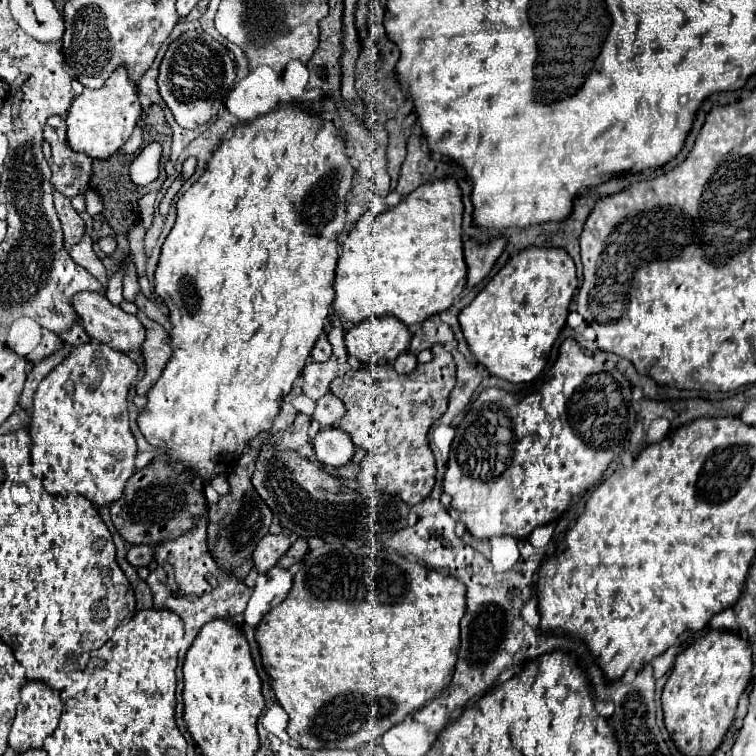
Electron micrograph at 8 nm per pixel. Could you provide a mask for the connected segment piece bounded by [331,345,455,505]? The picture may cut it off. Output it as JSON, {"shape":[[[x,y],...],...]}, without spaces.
{"shape":[[[433,345],[431,351],[433,359],[419,365],[411,375],[399,375],[391,365],[365,365],[357,371],[347,371],[331,383],[331,393],[347,407],[339,427],[351,435],[357,447],[365,449],[357,481],[365,491],[387,491],[399,495],[407,505],[423,501],[435,485],[437,469],[427,431],[445,413],[455,387],[453,355],[445,351],[445,345]]]}

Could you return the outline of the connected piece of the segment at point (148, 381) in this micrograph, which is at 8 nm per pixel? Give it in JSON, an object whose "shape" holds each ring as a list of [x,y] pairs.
{"shape":[[[141,311],[137,313],[137,317],[141,319],[141,323],[147,329],[147,337],[143,343],[143,357],[145,357],[145,377],[137,383],[137,395],[147,395],[153,381],[157,381],[161,377],[161,371],[165,369],[167,359],[173,355],[173,349],[169,345],[169,333],[165,331],[163,325],[145,319],[145,315],[141,315]]]}

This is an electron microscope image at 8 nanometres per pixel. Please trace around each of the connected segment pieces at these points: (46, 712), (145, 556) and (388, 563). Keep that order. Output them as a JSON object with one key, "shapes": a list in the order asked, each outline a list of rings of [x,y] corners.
{"shapes":[[[[29,681],[23,687],[21,703],[17,707],[17,715],[9,731],[9,747],[13,747],[17,753],[27,751],[31,747],[43,747],[43,739],[51,735],[59,725],[59,717],[63,711],[63,703],[59,695],[61,691],[53,691],[47,683],[41,683],[41,681]]],[[[135,545],[127,553],[127,561],[135,567],[147,567],[153,561],[153,549],[149,545]]],[[[363,547],[357,551],[339,549],[339,551],[331,551],[327,555],[319,555],[319,557],[309,555],[303,561],[303,567],[295,573],[293,587],[291,587],[287,599],[281,605],[277,605],[275,609],[271,609],[269,613],[265,613],[255,631],[255,639],[257,639],[257,643],[261,647],[261,655],[263,655],[263,665],[273,679],[275,697],[289,715],[289,725],[287,725],[289,737],[303,749],[311,749],[311,751],[313,749],[333,749],[333,747],[361,749],[367,743],[381,741],[381,737],[391,727],[401,723],[409,713],[417,711],[419,707],[423,707],[429,701],[433,701],[435,697],[439,697],[443,687],[449,685],[451,675],[453,675],[453,665],[457,661],[459,623],[461,623],[463,615],[465,615],[465,585],[461,581],[457,581],[455,577],[443,577],[435,569],[427,569],[421,563],[407,561],[403,555],[385,553],[383,549],[375,549],[375,547]]]]}

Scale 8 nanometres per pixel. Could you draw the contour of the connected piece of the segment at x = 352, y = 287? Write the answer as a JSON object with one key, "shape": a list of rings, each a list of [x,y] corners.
{"shape":[[[453,177],[435,179],[419,185],[413,193],[405,195],[401,203],[381,215],[363,215],[355,229],[341,239],[341,253],[335,271],[335,301],[333,307],[341,311],[341,319],[361,323],[369,317],[393,315],[407,327],[423,323],[427,317],[437,315],[453,305],[467,285],[467,267],[463,259],[463,201],[461,189]]]}

